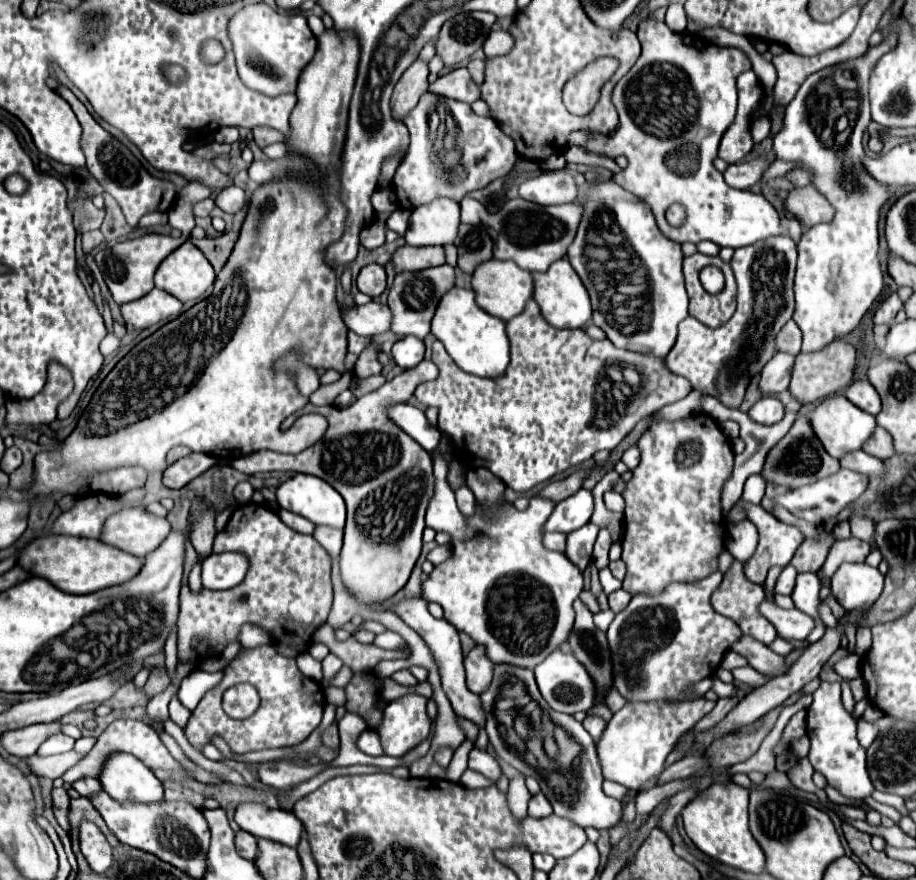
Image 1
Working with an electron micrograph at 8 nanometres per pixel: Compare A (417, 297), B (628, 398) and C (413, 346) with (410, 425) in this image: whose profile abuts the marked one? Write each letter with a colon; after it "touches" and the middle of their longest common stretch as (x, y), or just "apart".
A: apart
B: touches (419, 405)
C: apart

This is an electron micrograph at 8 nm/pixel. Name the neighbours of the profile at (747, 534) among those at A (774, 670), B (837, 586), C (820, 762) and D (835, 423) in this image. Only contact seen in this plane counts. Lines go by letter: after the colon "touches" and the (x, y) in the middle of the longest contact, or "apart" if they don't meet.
A: apart
B: apart
C: apart
D: apart

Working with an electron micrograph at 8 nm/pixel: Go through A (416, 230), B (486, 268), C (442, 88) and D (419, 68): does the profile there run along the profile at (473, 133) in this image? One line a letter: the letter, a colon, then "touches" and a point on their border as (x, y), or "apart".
A: touches (435, 199)
B: apart
C: touches (448, 98)
D: touches (413, 107)

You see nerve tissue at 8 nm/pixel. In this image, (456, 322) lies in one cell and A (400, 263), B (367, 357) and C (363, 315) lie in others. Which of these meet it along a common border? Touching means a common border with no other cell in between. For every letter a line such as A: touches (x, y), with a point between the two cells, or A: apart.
A: apart
B: apart
C: apart

